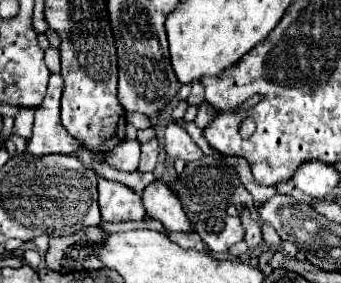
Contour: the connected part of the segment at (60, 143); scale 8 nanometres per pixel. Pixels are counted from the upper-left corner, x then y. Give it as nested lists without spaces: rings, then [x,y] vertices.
[[[51,74],[45,100],[39,108],[35,108],[33,134],[27,140],[27,152],[33,156],[45,154],[73,154],[83,150],[67,130],[63,130],[59,122],[59,98],[63,90],[63,78],[59,74]]]

